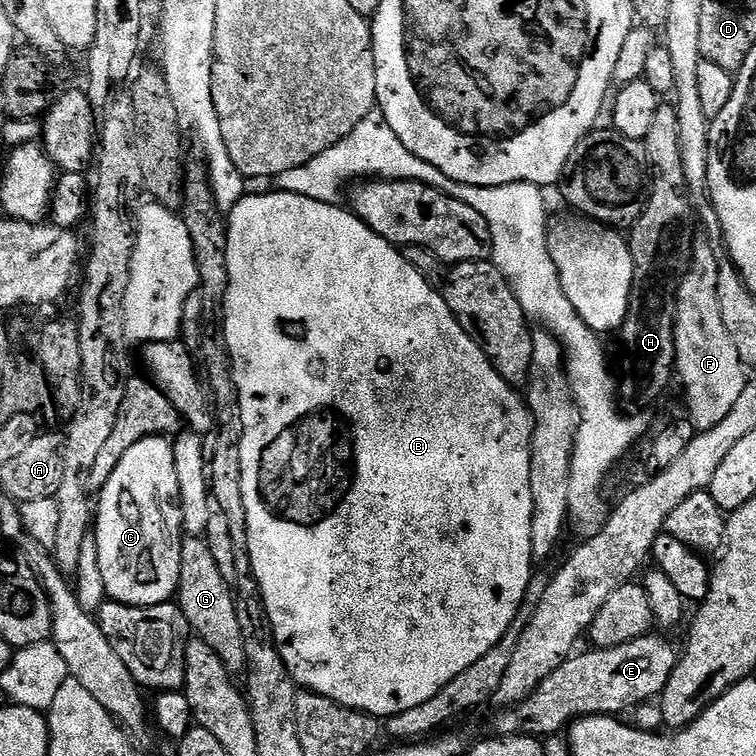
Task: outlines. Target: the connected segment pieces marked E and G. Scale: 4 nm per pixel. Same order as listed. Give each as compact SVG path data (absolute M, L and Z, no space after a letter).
M649 634L642 638L634 638L622 646L613 648L593 647L592 652L577 651L569 656L566 662L562 662L558 670L548 675L521 704L501 707L500 713L492 720L493 733L496 736L552 738L563 733L573 720L581 716L624 714L620 712L626 711L627 708L636 708L647 700L655 701L663 692L678 659L675 646L666 637L656 635Z
M188 536L185 541L180 544L180 581L176 587L178 607L188 620L189 629L222 658L229 672L243 673L246 652L243 650L241 627L238 626L233 585L228 583L226 578L222 578L217 560L210 554L210 546L206 539Z

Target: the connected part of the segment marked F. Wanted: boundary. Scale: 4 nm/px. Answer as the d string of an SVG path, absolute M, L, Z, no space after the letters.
M707 238L693 239L688 268L676 291L674 372L688 399L687 415L700 430L713 428L725 420L730 410L734 410L738 398L742 398L742 390L749 382L749 377L744 376L746 366L722 323L722 309L718 307L718 266L721 257L716 256L712 248L715 248L713 241Z

